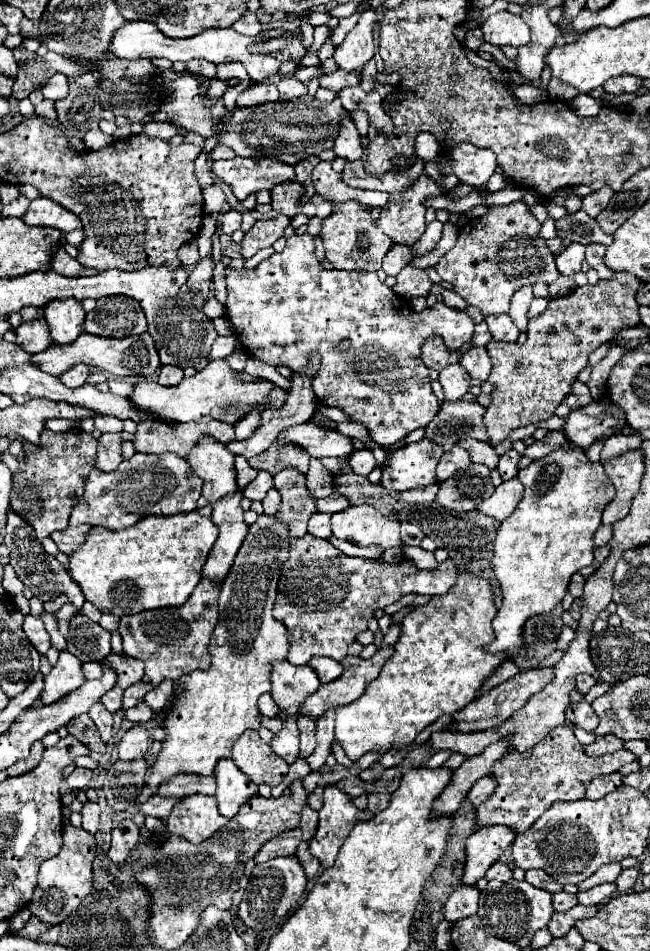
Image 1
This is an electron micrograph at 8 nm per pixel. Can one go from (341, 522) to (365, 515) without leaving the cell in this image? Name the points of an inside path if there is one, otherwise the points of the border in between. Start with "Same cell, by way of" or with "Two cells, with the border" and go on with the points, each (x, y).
Same cell, by way of (353, 518)

